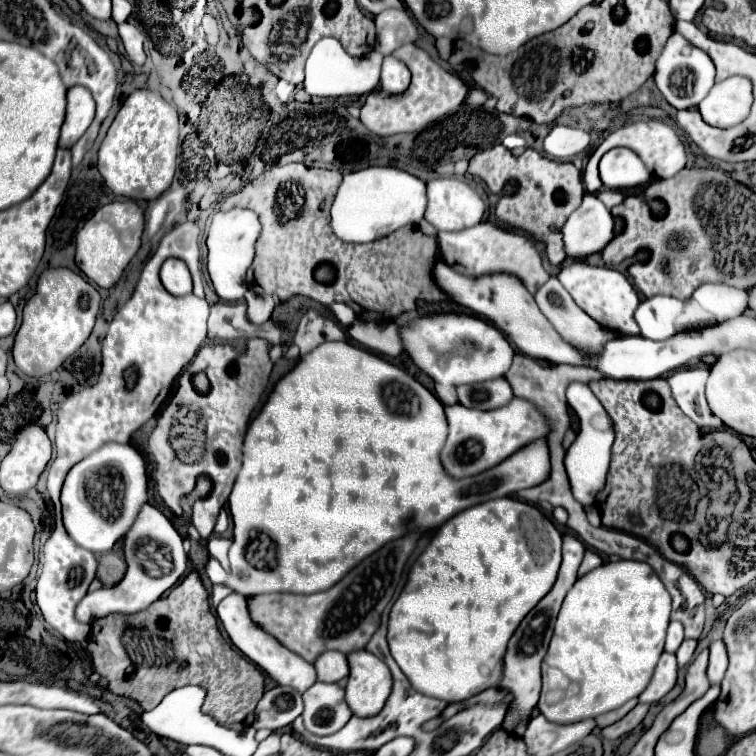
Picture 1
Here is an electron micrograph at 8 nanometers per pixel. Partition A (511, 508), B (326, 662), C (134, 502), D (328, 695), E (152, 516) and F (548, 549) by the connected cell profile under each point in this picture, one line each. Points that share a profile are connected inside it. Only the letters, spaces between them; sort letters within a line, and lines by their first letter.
A F
B
C
D
E

